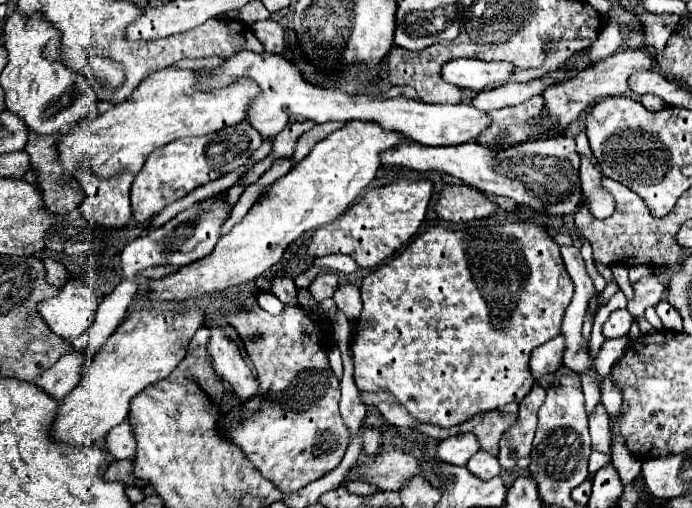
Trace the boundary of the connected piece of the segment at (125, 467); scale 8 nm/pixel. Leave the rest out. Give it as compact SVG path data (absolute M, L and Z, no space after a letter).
M118 460L118 462L112 462L112 464L106 468L104 478L106 478L106 480L122 482L122 484L126 484L126 486L136 486L136 476L134 476L132 460Z

